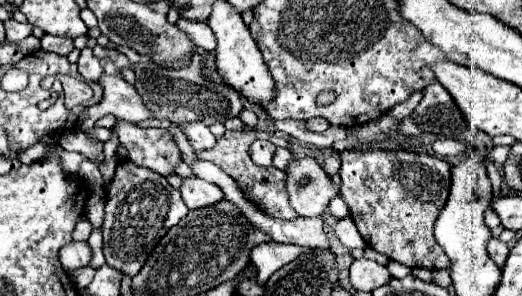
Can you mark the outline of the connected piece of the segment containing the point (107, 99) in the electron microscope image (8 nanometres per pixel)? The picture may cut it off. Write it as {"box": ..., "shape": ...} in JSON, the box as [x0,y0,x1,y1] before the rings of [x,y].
{"box":[78,76,150,130],"shape":[[[100,76],[98,84],[104,90],[104,96],[98,104],[84,108],[78,116],[78,124],[82,130],[90,130],[96,120],[100,120],[102,116],[116,116],[118,120],[126,120],[126,122],[142,122],[146,118],[150,118],[148,108],[144,108],[144,102],[140,100],[140,94],[136,92],[134,86],[126,84],[122,76]]]}

